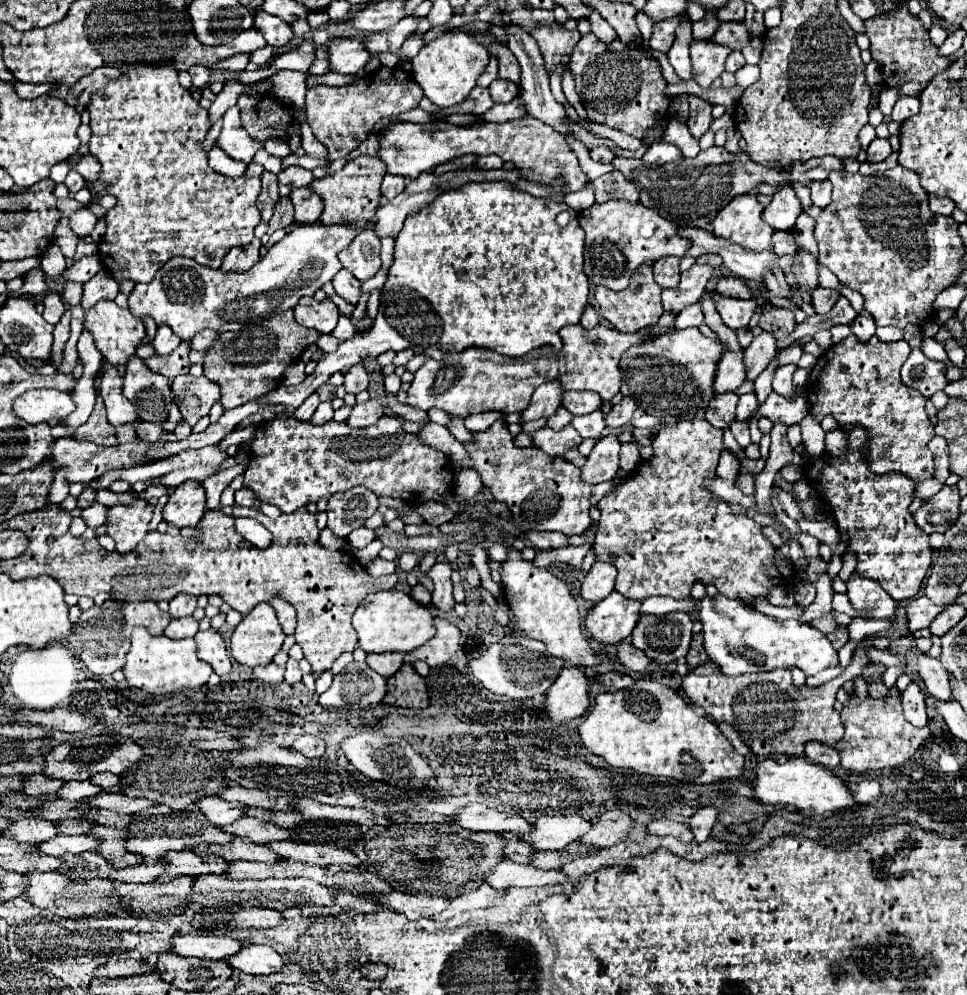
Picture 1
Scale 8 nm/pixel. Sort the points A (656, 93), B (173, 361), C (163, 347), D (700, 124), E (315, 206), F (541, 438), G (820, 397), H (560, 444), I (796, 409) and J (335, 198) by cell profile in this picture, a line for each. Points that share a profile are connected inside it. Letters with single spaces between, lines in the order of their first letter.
A
B
C
D
E
F H
G
I
J

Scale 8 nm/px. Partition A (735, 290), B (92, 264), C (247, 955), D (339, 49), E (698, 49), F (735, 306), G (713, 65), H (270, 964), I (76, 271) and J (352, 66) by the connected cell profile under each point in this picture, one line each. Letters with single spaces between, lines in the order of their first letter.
A
B I
C H
D J
E G
F

